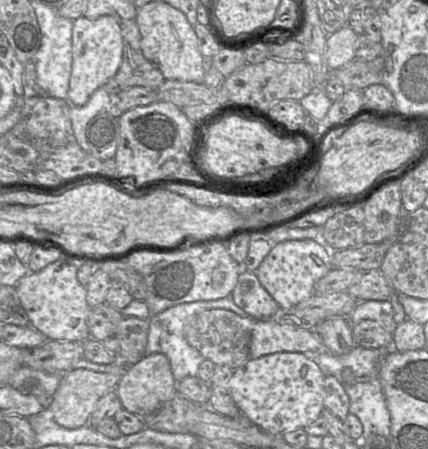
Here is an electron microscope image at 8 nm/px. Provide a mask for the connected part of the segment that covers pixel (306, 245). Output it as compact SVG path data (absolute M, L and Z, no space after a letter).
M305 239L305 240L288 240L283 241L281 243L278 243L276 245L273 245L272 249L270 250L269 254L264 258L262 263L259 265L259 267L254 271L256 274L259 282L261 285L267 290L267 292L272 296L272 298L278 303L279 307L281 308L290 308L293 307L300 302L303 302L307 299L309 299L314 293L315 293L315 285L316 283L323 278L332 268L332 252L338 251L338 250L331 250L329 247L327 247L324 242L321 240L311 240L311 239Z

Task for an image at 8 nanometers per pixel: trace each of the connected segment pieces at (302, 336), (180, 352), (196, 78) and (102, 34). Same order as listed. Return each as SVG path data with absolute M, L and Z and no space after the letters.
M257 320L251 334L249 352L251 359L277 352L299 352L313 360L320 352L327 351L315 331Z
M227 296L217 300L204 300L178 304L158 314L151 315L148 319L149 329L145 355L153 353L164 354L170 361L176 382L180 382L187 376L197 376L199 366L205 360L202 354L188 343L184 335L184 326L191 316L209 309L226 309L241 317L249 317L242 308L234 303L231 296Z
M152 1L138 8L135 21L144 57L159 69L165 80L204 82L208 60L201 54L194 28L183 12L165 1Z
M84 16L73 21L72 70L68 99L74 106L85 105L92 94L118 71L123 54L121 21L112 16L89 19Z

